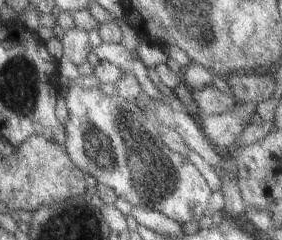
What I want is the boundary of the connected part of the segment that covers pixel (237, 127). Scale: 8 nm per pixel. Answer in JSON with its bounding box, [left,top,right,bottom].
[199,100,256,152]

